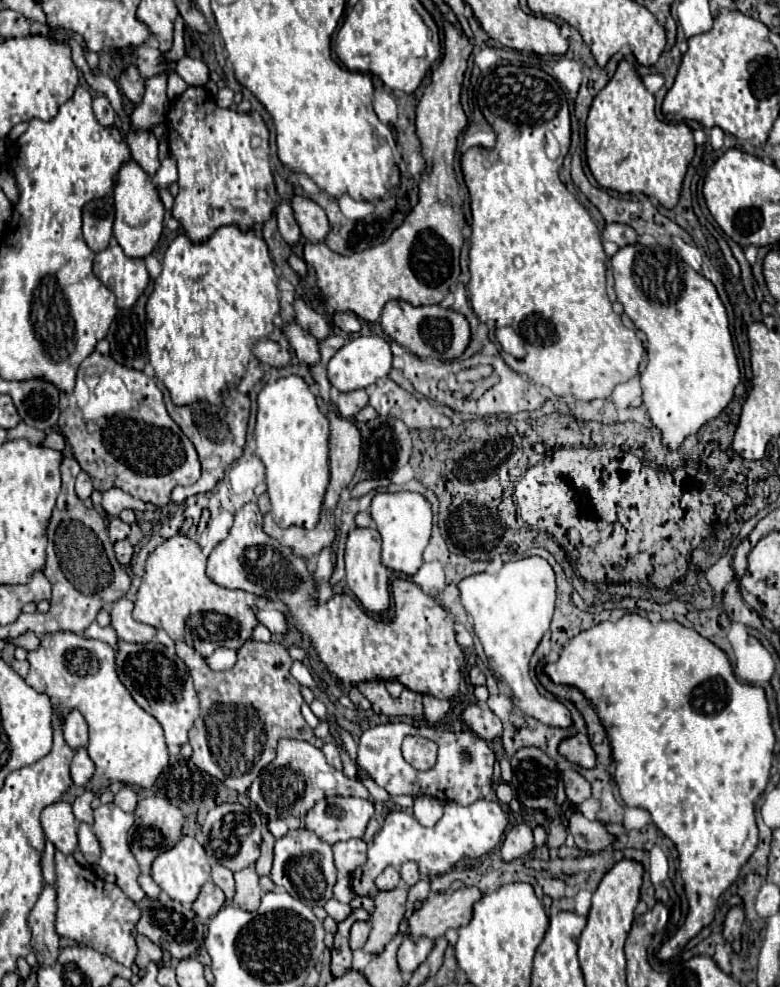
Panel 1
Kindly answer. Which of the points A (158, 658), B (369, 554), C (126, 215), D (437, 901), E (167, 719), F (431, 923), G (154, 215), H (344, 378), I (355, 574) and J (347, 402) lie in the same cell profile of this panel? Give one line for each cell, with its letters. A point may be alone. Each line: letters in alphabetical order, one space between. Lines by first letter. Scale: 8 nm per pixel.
A E
B I
C G
D F
H
J

